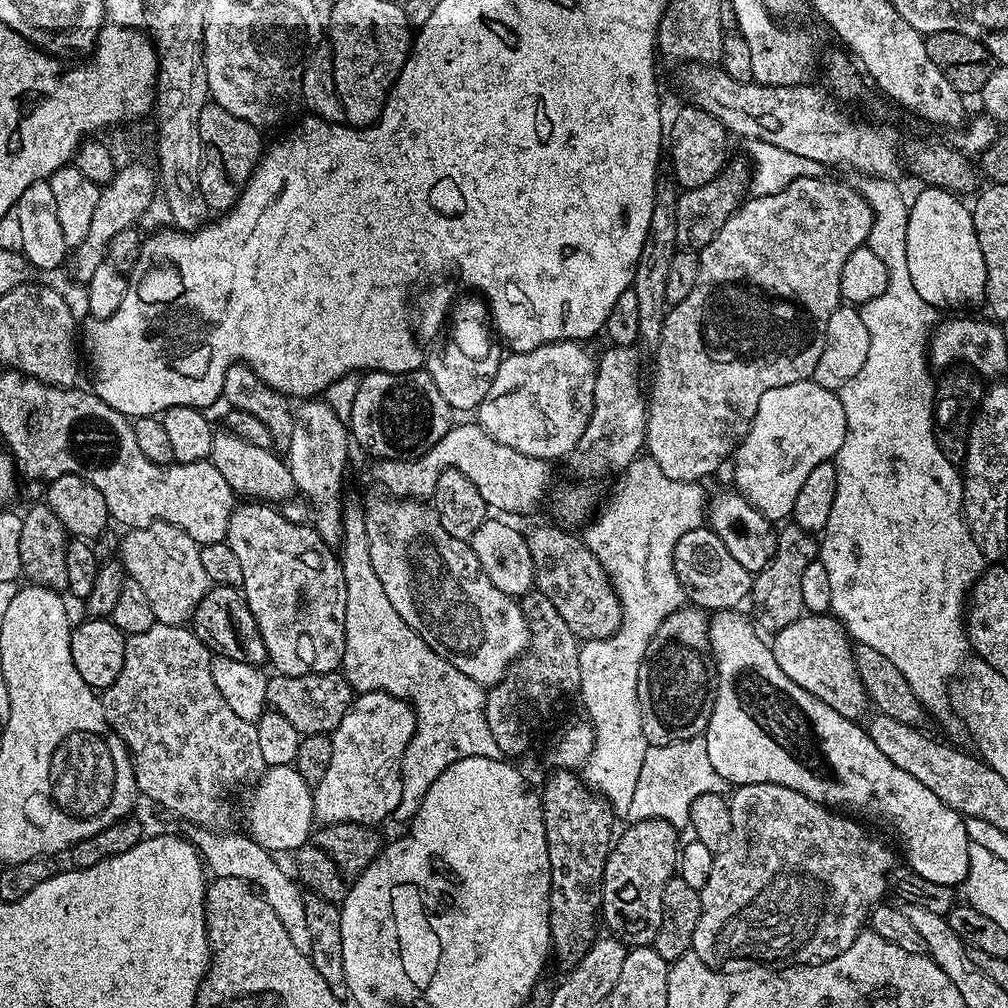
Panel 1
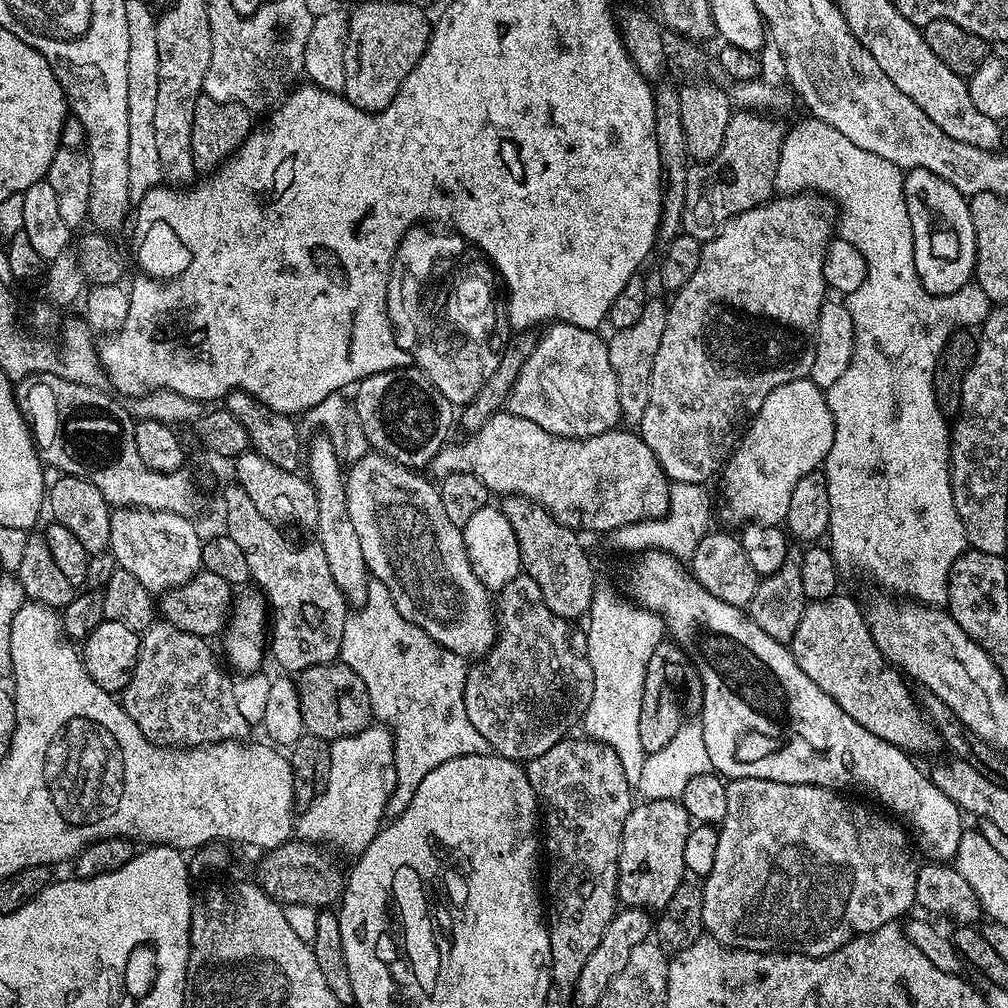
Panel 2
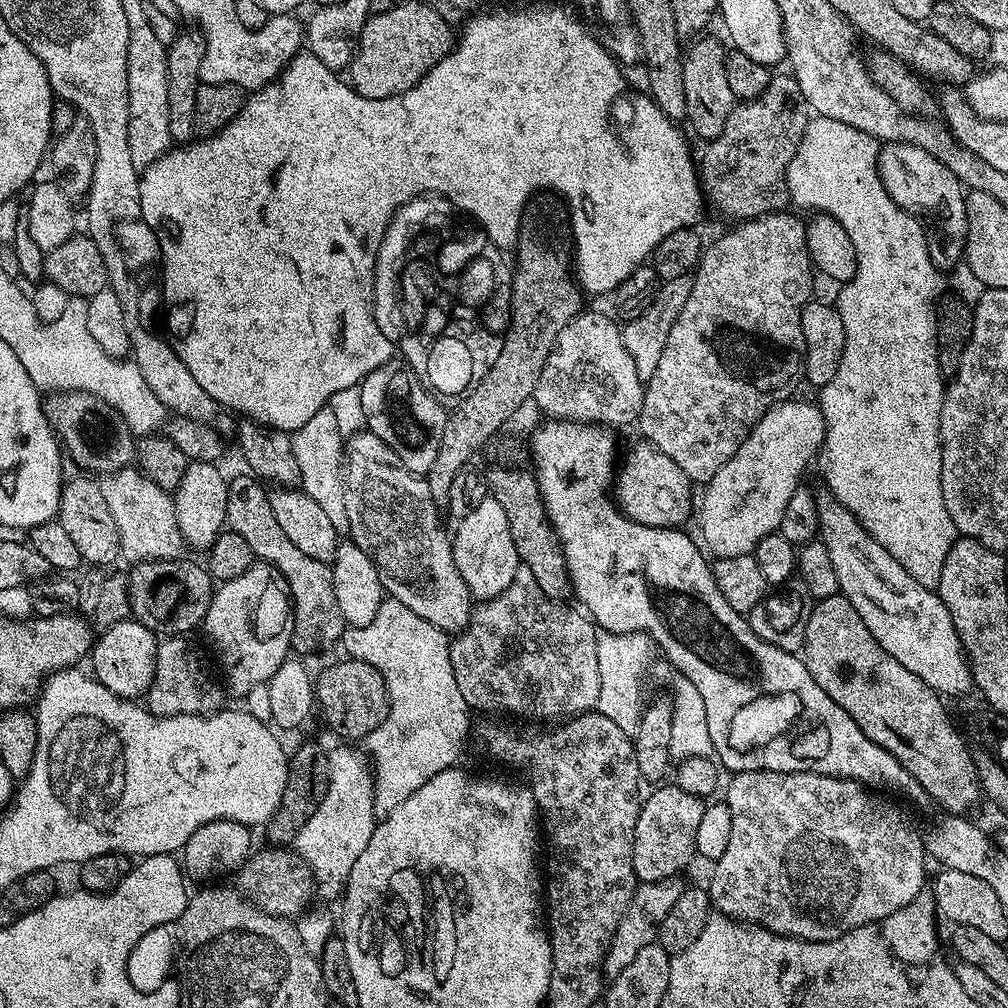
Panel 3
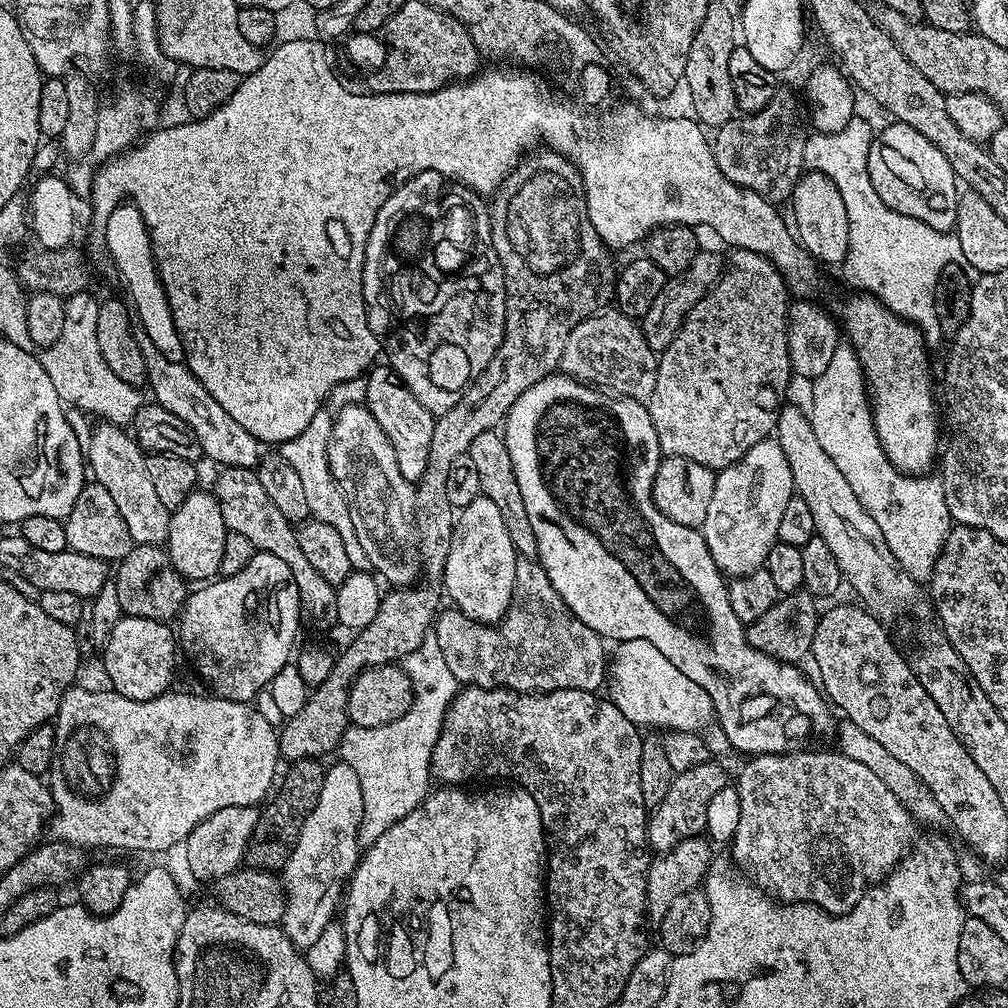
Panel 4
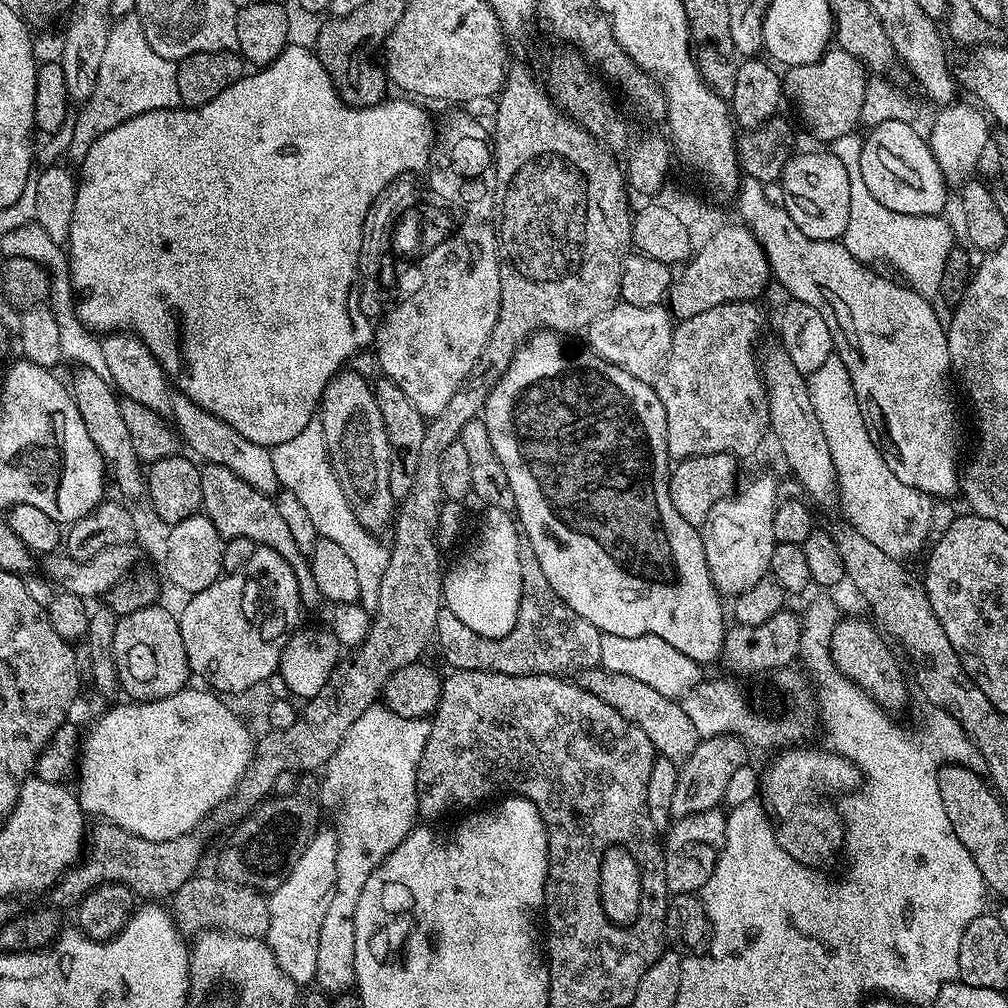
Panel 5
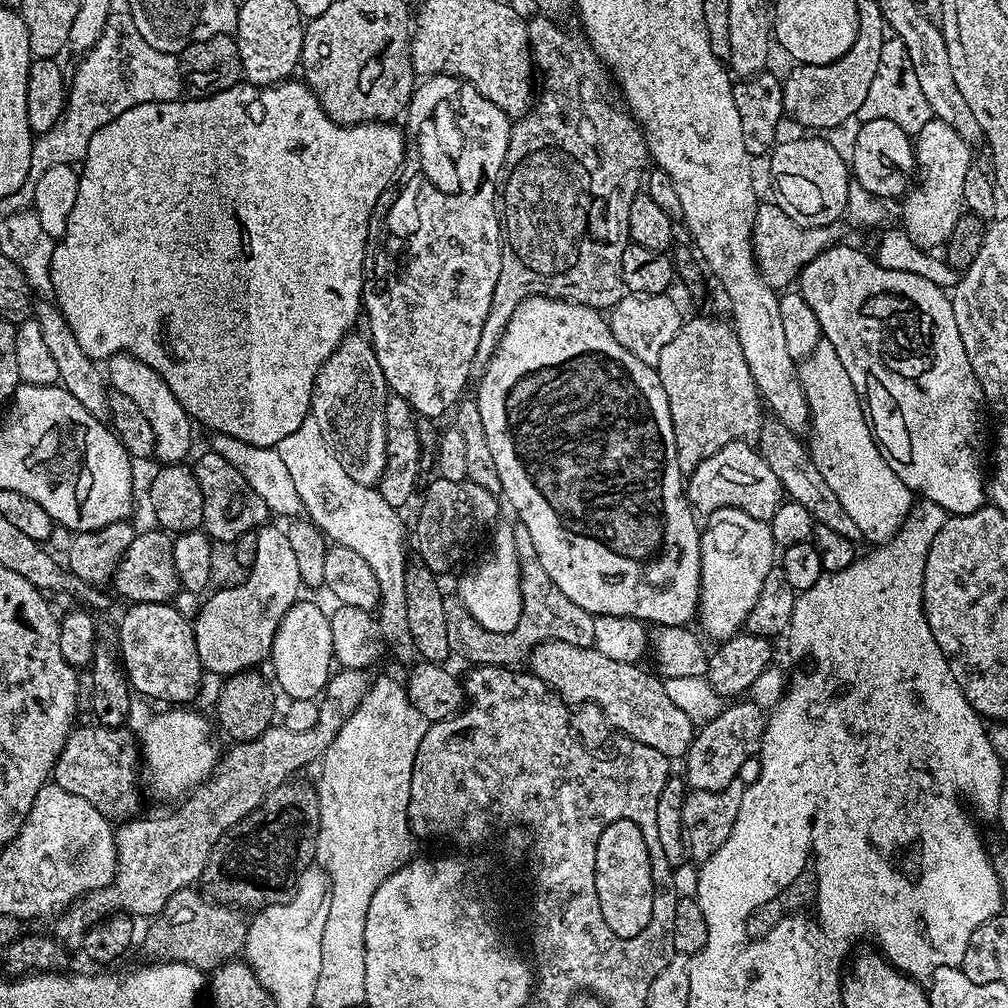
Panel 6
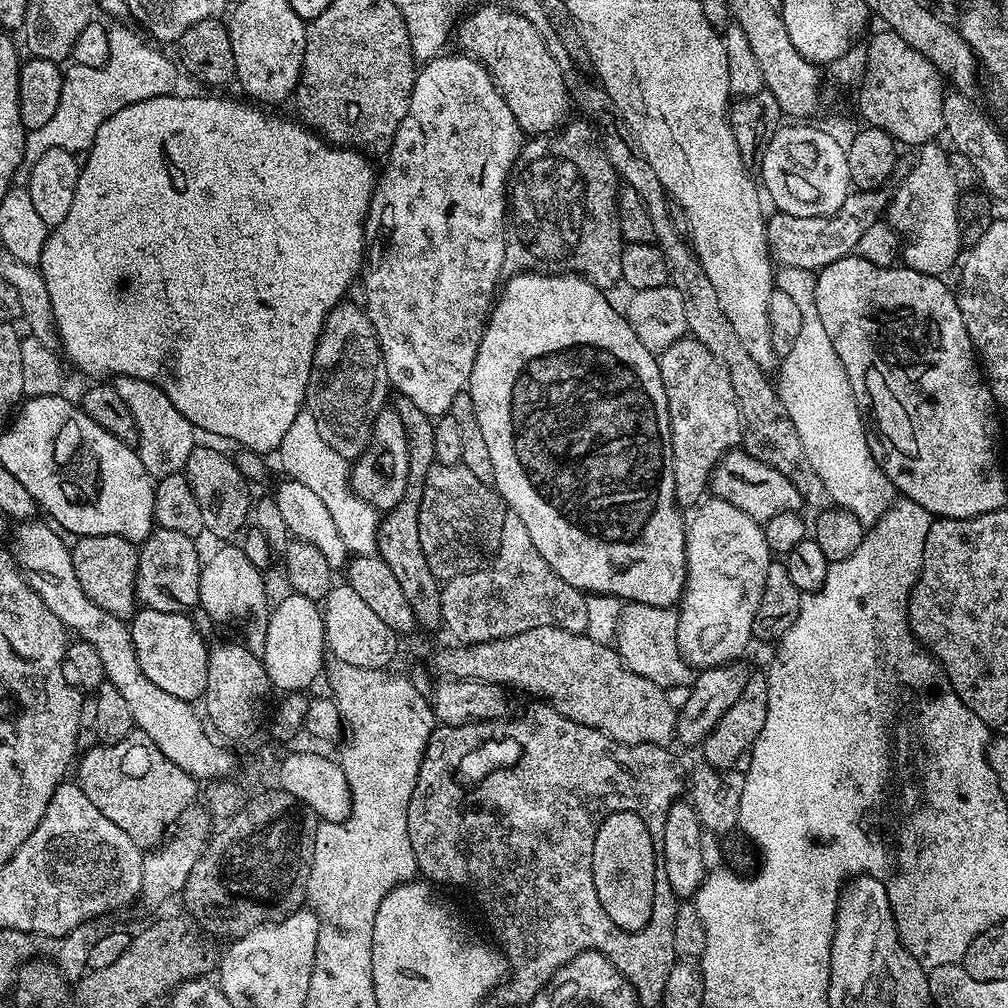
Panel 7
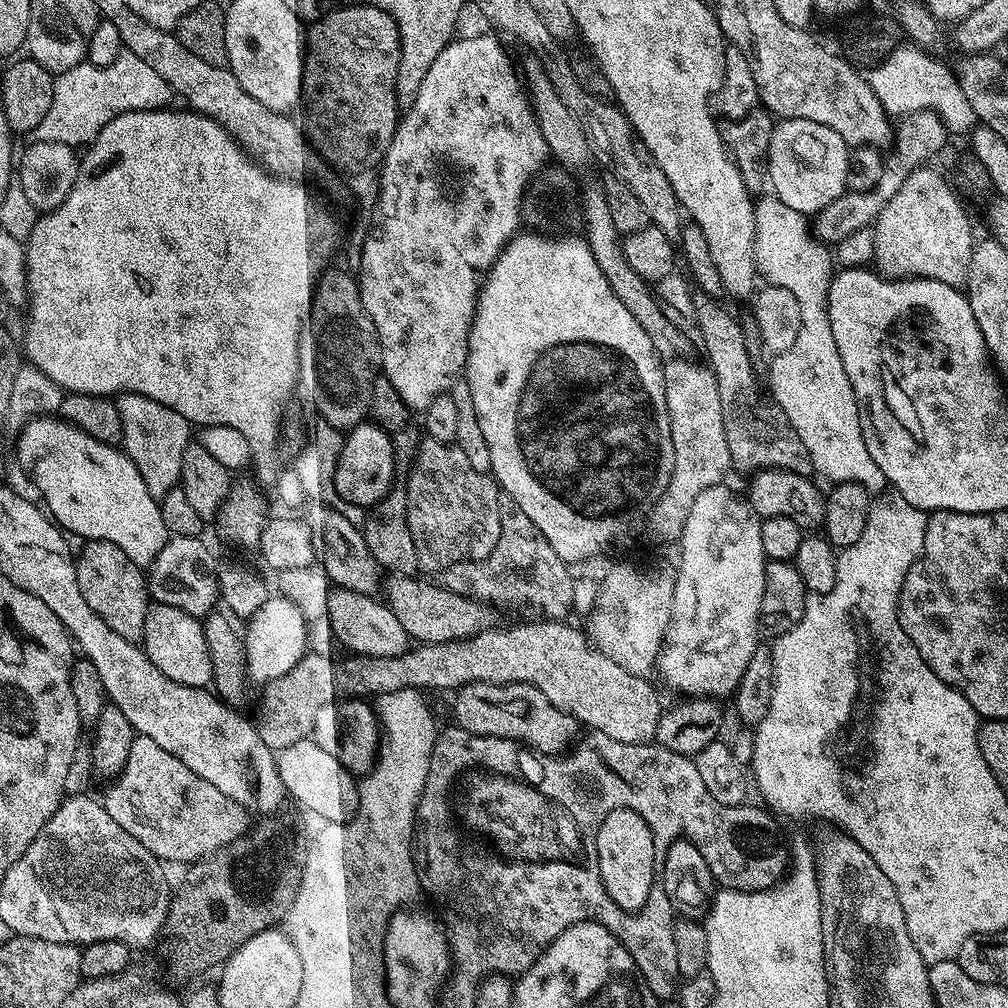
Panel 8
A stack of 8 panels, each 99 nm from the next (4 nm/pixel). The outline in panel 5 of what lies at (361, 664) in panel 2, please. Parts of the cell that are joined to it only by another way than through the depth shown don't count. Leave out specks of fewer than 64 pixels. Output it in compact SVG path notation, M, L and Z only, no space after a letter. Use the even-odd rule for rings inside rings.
M373 706L346 730L346 738L342 738L323 769L323 791L340 799L340 813L334 823L340 847L336 889L334 898L330 898L330 910L322 918L322 934L318 934L315 983L325 994L347 993L356 983L354 910L358 910L358 897L362 886L366 886L366 878L417 827L416 767L429 734L427 719L402 718Z

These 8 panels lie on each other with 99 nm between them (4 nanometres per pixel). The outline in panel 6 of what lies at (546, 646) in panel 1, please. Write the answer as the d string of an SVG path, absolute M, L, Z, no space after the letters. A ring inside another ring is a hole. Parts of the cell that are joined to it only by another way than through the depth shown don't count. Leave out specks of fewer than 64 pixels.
M517 523L514 527L516 553L520 559L520 593L522 594L522 614L518 618L518 626L506 634L487 632L465 610L459 599L448 598L444 601L446 614L446 638L450 638L450 646L455 655L469 660L469 665L498 664L501 666L519 665L519 660L527 661L533 650L547 640L561 640L570 646L593 647L595 616L582 610L550 582L550 574L542 570L542 562L538 562L538 550L534 550L534 541L530 538L530 530Z

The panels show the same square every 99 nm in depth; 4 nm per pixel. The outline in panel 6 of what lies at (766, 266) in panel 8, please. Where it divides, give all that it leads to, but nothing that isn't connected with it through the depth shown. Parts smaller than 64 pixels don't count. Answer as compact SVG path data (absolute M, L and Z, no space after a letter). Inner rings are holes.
M825 343L799 361L798 367L802 390L812 415L810 451L814 466L818 466L818 474L826 478L838 502L842 502L854 526L858 526L861 537L865 541L873 540L871 543L879 546L892 536L888 508L900 506L902 502L914 502L914 494L906 482L890 470L886 458L882 458L876 439L872 437L872 425L860 403L860 395L856 393L854 382L850 382L850 374L846 374L846 366L842 366L838 359L838 350Z

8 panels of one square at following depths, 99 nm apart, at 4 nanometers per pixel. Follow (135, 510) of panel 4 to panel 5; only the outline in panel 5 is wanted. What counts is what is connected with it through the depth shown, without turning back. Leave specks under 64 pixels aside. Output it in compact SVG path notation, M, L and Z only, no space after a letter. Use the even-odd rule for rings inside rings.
M76 370L70 379L70 391L72 401L78 406L78 414L82 414L82 422L86 422L90 439L102 454L111 483L113 480L124 496L143 497L146 492L146 472L138 454L134 454L134 446L130 446L130 434L122 418L121 397L105 377L87 370Z

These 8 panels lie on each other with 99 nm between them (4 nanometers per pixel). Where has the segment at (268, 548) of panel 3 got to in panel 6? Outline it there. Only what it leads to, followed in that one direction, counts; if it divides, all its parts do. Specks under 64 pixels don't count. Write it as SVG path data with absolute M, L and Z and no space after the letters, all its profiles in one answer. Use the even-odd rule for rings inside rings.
M205 450L200 457L198 456L195 457L194 467L198 486L202 486L203 531L213 541L235 542L242 534L256 532L258 528L269 523L270 513L265 502L250 488L249 483L230 461L211 450Z

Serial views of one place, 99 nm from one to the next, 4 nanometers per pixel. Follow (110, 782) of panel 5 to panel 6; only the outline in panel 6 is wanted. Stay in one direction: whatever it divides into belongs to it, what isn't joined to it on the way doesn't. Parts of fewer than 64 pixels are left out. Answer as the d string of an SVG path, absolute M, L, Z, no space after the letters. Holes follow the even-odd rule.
M188 706L169 707L164 710L168 712L158 713L144 728L142 764L148 767L148 784L160 800L187 797L216 771L218 751L212 741L213 721L192 710Z

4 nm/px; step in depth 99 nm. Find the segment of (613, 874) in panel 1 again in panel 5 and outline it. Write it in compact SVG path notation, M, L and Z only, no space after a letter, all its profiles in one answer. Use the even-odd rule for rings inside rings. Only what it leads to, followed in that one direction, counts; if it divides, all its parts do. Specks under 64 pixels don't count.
M725 735L701 739L694 752L679 765L680 773L674 786L674 799L670 801L673 817L702 814L711 808L720 808L730 778L743 764L749 763L748 755L750 749L739 736Z

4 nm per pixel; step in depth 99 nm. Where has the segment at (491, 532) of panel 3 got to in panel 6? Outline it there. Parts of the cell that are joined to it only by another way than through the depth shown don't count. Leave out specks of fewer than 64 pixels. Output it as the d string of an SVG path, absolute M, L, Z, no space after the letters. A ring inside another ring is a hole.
M501 523L491 533L492 549L485 554L484 561L461 578L460 593L458 593L460 603L472 615L474 622L478 622L478 626L494 634L512 632L514 626L518 626L518 618L522 614L520 559L516 553L514 527L511 523L503 524Z

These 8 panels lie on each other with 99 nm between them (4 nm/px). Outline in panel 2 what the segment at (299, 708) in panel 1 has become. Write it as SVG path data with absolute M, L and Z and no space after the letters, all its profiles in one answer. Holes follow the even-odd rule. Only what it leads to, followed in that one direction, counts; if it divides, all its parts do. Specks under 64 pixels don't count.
M339 662L310 666L299 673L296 688L301 700L304 731L309 736L331 742L350 734L358 734L373 723L372 703L370 694L366 694L366 682L362 682L362 678L358 678L350 666Z

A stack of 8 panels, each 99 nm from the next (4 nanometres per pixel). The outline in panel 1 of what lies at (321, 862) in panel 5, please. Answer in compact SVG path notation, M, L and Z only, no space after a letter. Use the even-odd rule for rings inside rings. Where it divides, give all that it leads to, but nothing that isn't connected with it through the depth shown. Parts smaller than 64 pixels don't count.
M362 692L353 699L348 713L331 732L332 753L330 766L322 777L322 782L314 786L312 811L321 825L329 824L367 824L380 826L391 817L392 812L402 802L402 778L400 767L406 754L406 746L416 733L416 715L407 700L400 700L385 692Z

